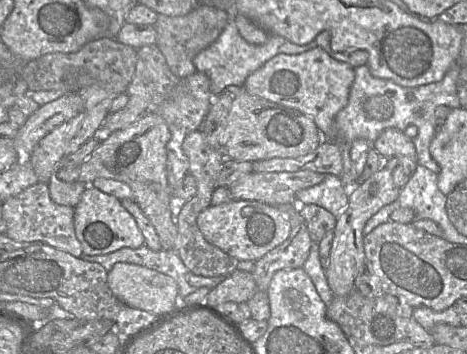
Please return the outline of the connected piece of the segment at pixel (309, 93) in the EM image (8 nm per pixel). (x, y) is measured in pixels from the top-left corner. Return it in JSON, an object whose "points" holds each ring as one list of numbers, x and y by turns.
{"points":[[317,46,300,54,278,54,252,73,245,81,245,89,252,95,293,108,311,117,324,140,334,139,334,120,347,105,354,81,354,68,332,58]]}

